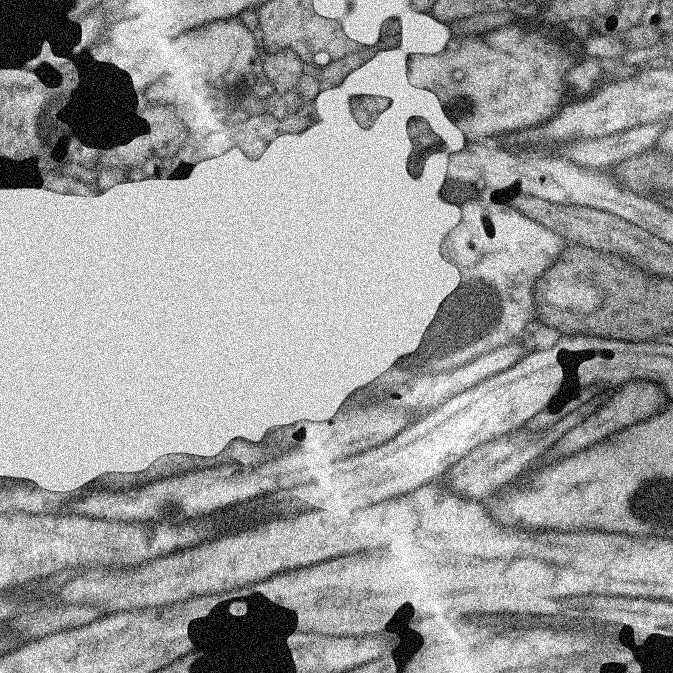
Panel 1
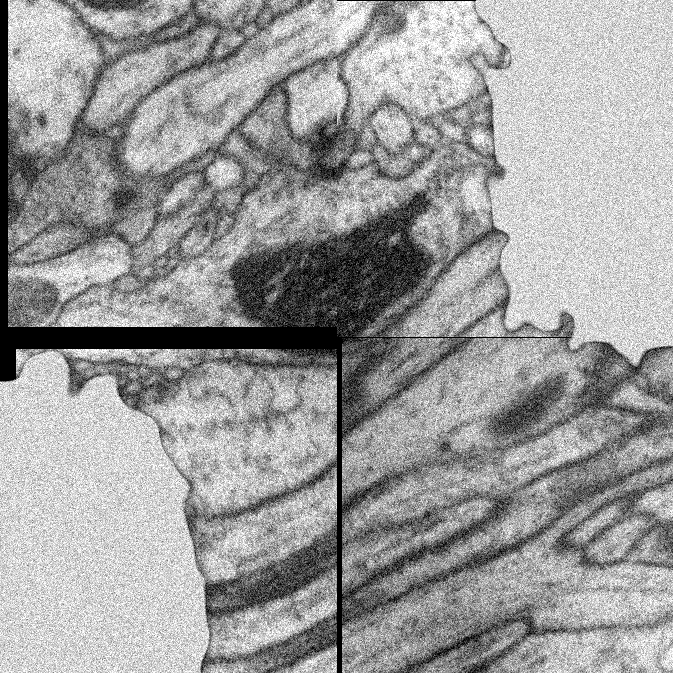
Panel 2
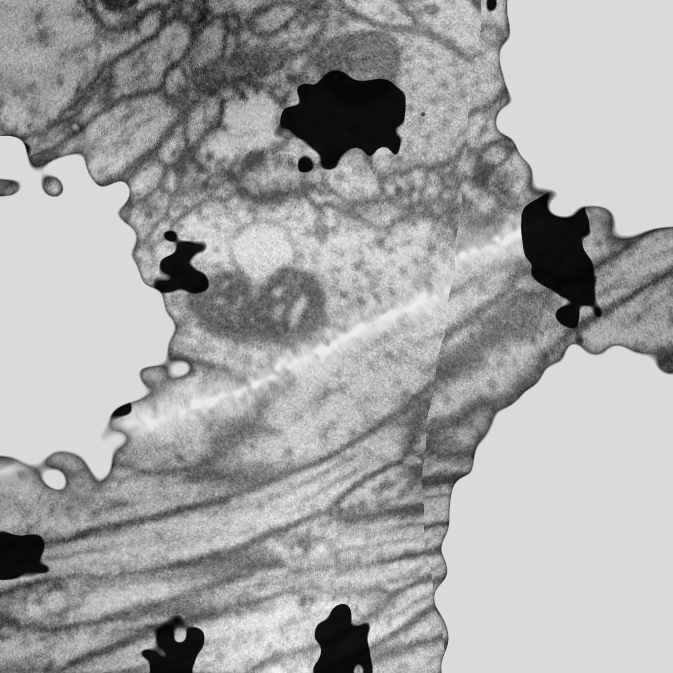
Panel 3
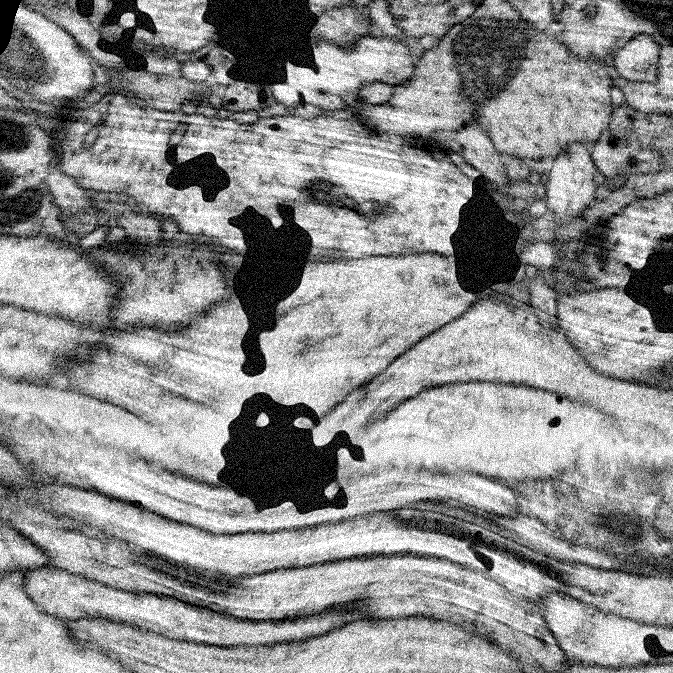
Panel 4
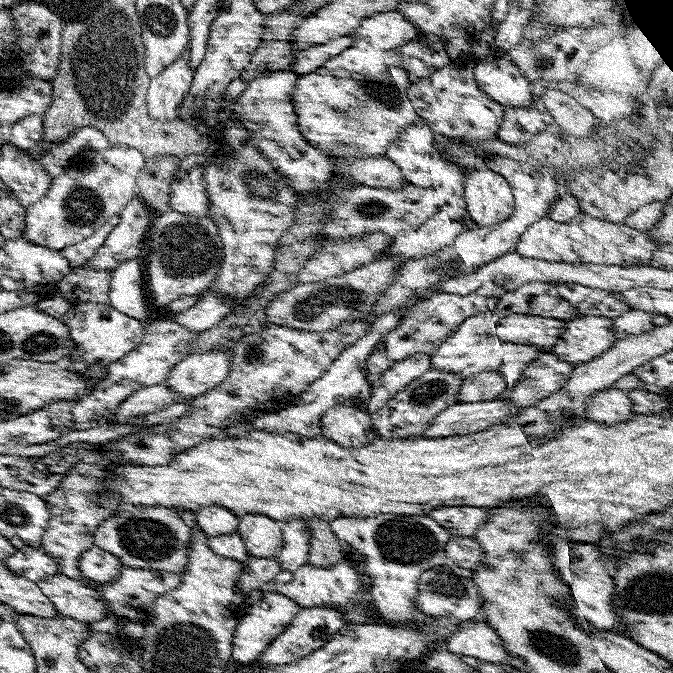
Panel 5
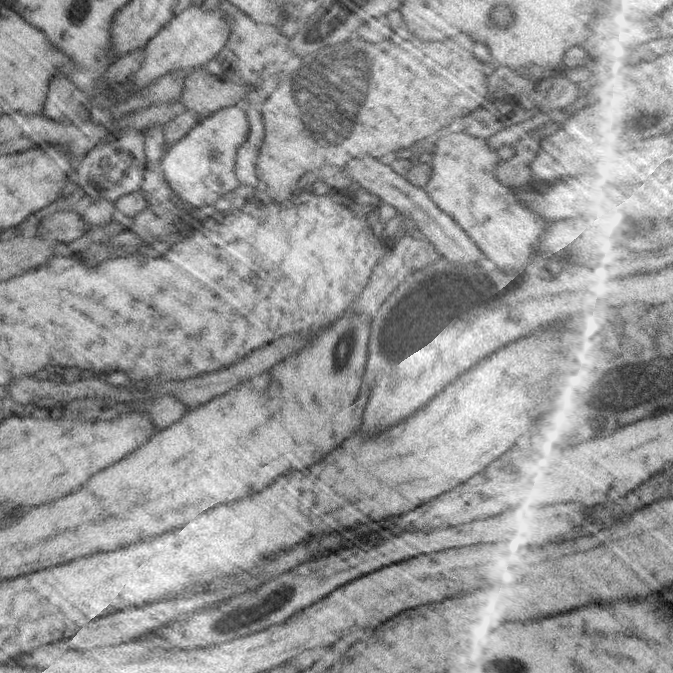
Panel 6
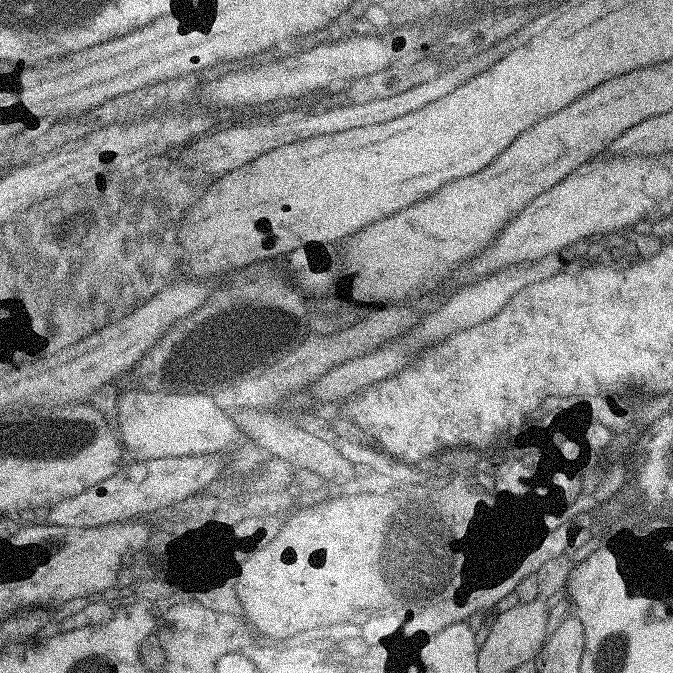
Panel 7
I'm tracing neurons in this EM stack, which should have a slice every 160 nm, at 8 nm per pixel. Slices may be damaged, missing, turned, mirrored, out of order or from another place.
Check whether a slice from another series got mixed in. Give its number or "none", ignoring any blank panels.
5

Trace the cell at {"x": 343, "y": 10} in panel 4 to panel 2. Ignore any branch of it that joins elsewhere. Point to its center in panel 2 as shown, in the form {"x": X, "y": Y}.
{"x": 267, "y": 125}

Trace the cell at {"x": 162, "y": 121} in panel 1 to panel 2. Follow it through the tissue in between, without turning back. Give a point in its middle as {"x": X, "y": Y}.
{"x": 170, "y": 232}

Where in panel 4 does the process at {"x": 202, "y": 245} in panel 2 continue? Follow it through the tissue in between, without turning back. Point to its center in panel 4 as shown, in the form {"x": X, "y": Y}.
{"x": 242, "y": 95}

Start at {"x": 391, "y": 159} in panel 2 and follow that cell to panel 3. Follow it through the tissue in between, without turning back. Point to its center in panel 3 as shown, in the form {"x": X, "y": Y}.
{"x": 382, "y": 213}

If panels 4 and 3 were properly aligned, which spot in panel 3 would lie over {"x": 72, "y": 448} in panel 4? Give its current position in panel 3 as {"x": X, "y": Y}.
{"x": 103, "y": 587}

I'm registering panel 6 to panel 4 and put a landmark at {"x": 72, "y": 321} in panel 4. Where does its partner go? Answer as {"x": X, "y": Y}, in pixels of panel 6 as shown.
{"x": 49, "y": 492}

